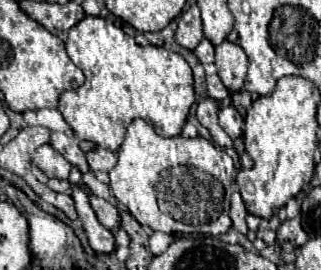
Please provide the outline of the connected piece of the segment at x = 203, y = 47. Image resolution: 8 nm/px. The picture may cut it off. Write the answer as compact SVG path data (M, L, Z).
M202 39L198 43L198 47L194 49L194 55L202 61L202 63L212 63L214 61L214 45L208 39Z

